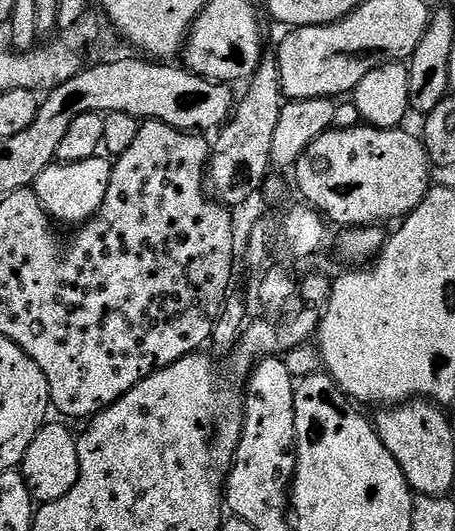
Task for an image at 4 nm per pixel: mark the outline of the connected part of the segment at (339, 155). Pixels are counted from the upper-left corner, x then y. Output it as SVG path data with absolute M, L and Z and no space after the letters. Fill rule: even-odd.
M363 123L354 129L331 127L327 133L320 135L308 147L308 151L304 151L296 166L298 189L306 196L303 197L305 204L341 227L382 227L385 221L405 219L411 211L420 207L426 192L432 187L432 162L421 140L404 130L402 127L375 129Z

